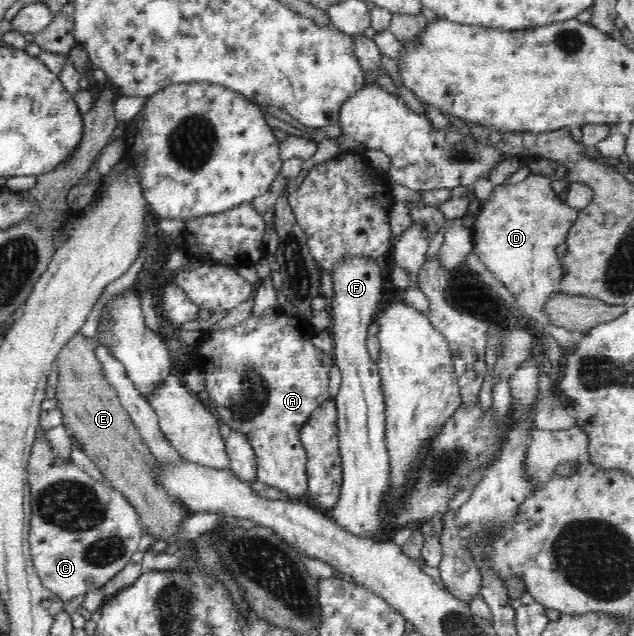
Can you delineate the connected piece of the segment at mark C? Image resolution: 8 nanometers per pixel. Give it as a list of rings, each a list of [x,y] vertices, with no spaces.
[[[40,433],[36,435],[33,443],[28,475],[32,508],[29,548],[34,572],[38,574],[44,587],[58,595],[63,602],[77,599],[77,596],[85,596],[118,575],[138,549],[142,536],[149,534],[148,528],[140,522],[136,508],[122,492],[96,481],[72,461],[65,463],[64,460],[53,457],[49,445]]]

